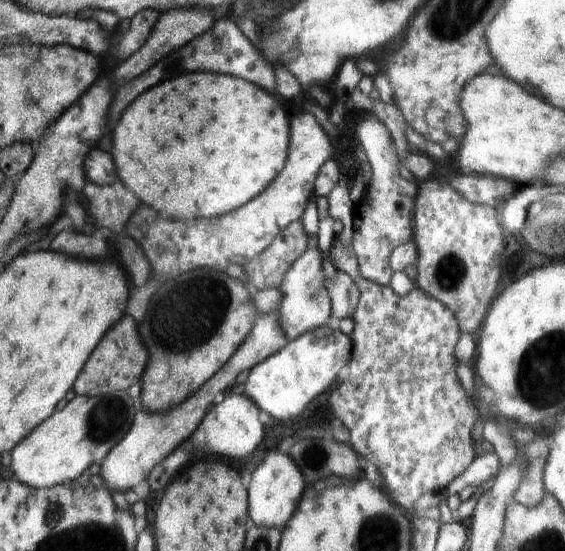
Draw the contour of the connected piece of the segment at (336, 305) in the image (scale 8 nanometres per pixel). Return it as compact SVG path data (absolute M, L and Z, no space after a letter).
M338 271L334 279L326 278L325 288L331 299L331 318L334 322L352 318L360 297L359 286L347 273Z

